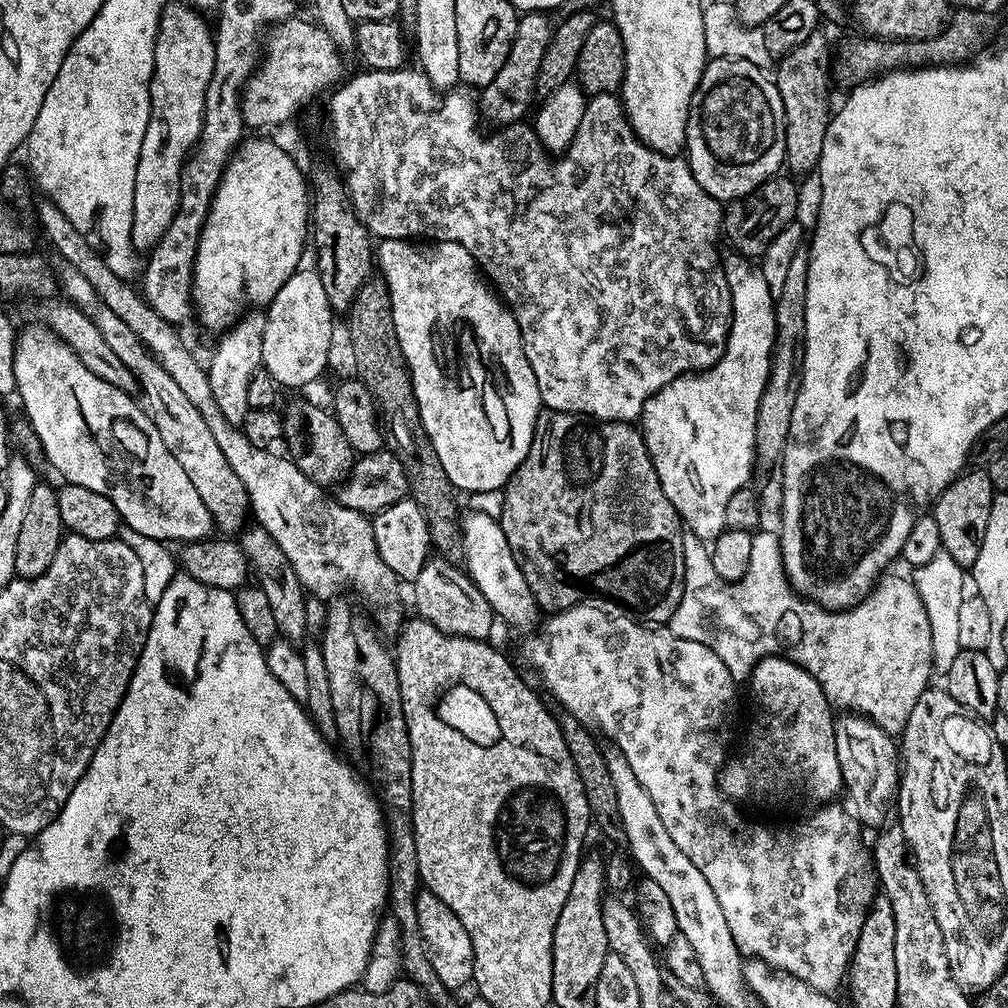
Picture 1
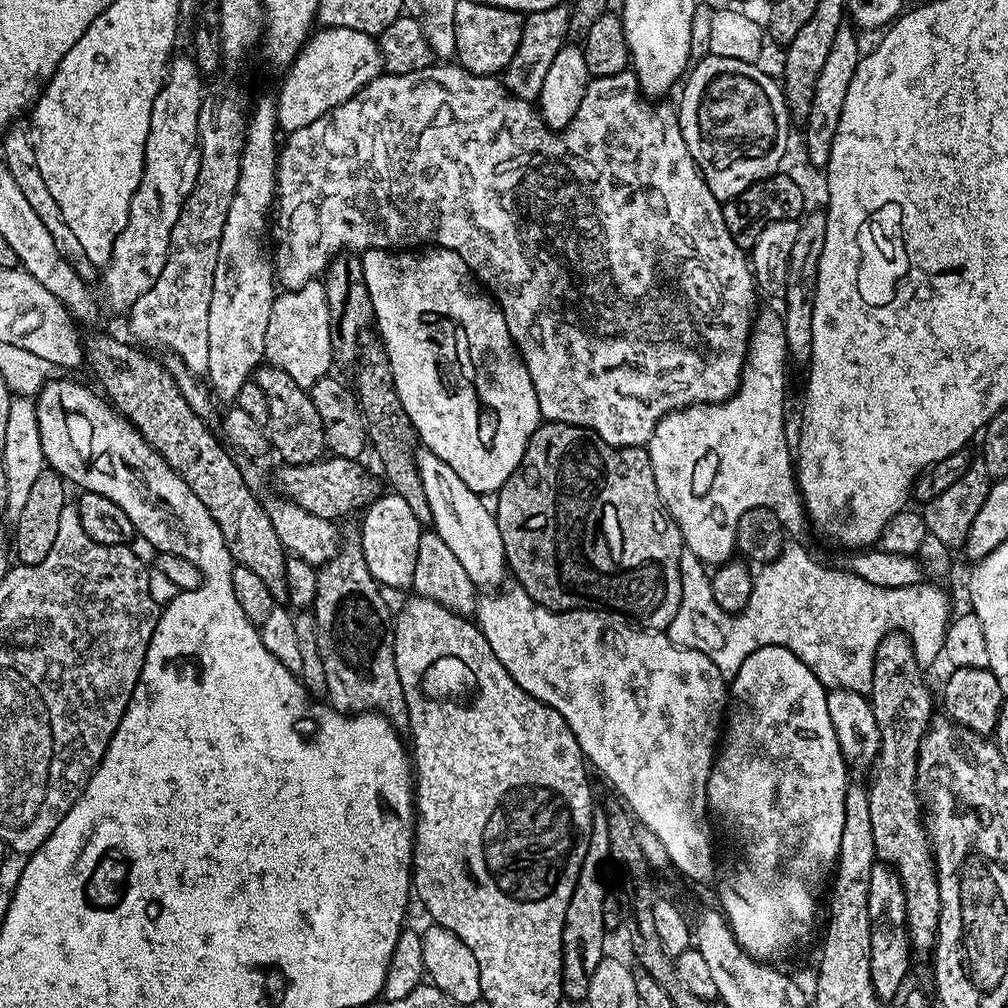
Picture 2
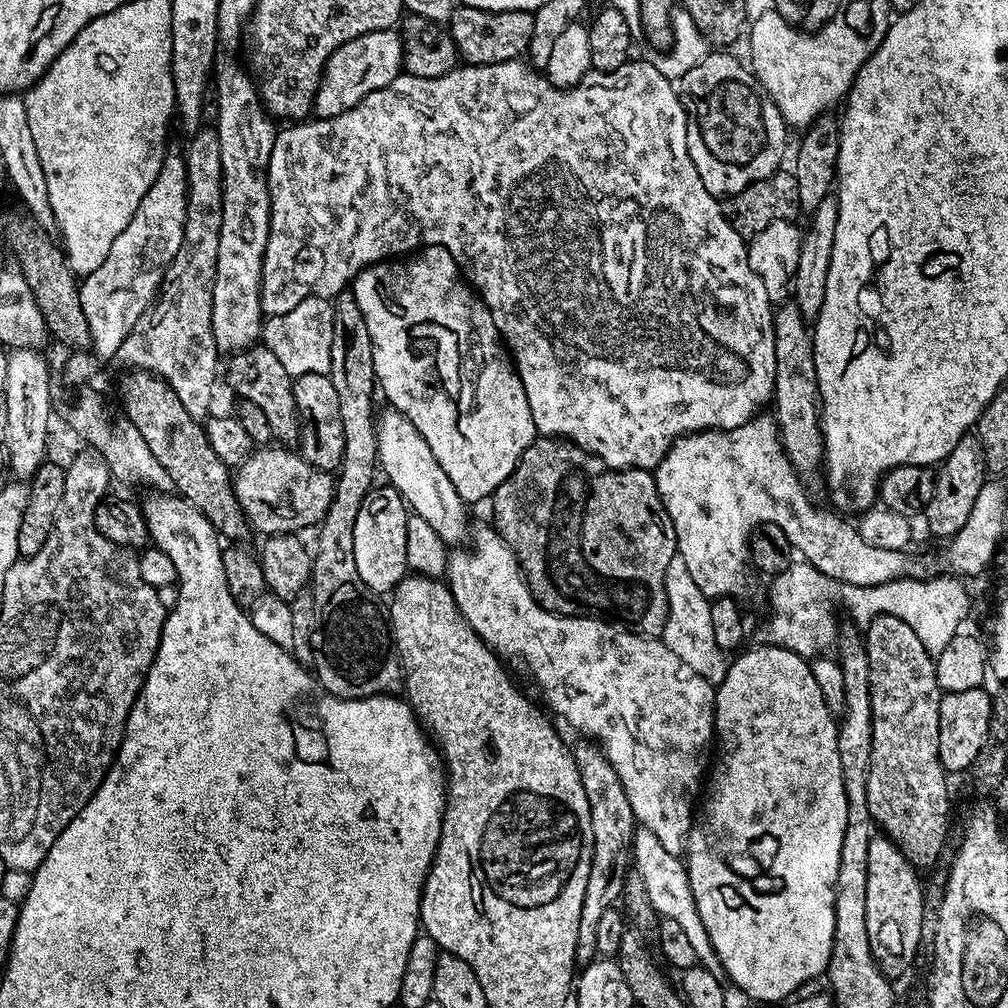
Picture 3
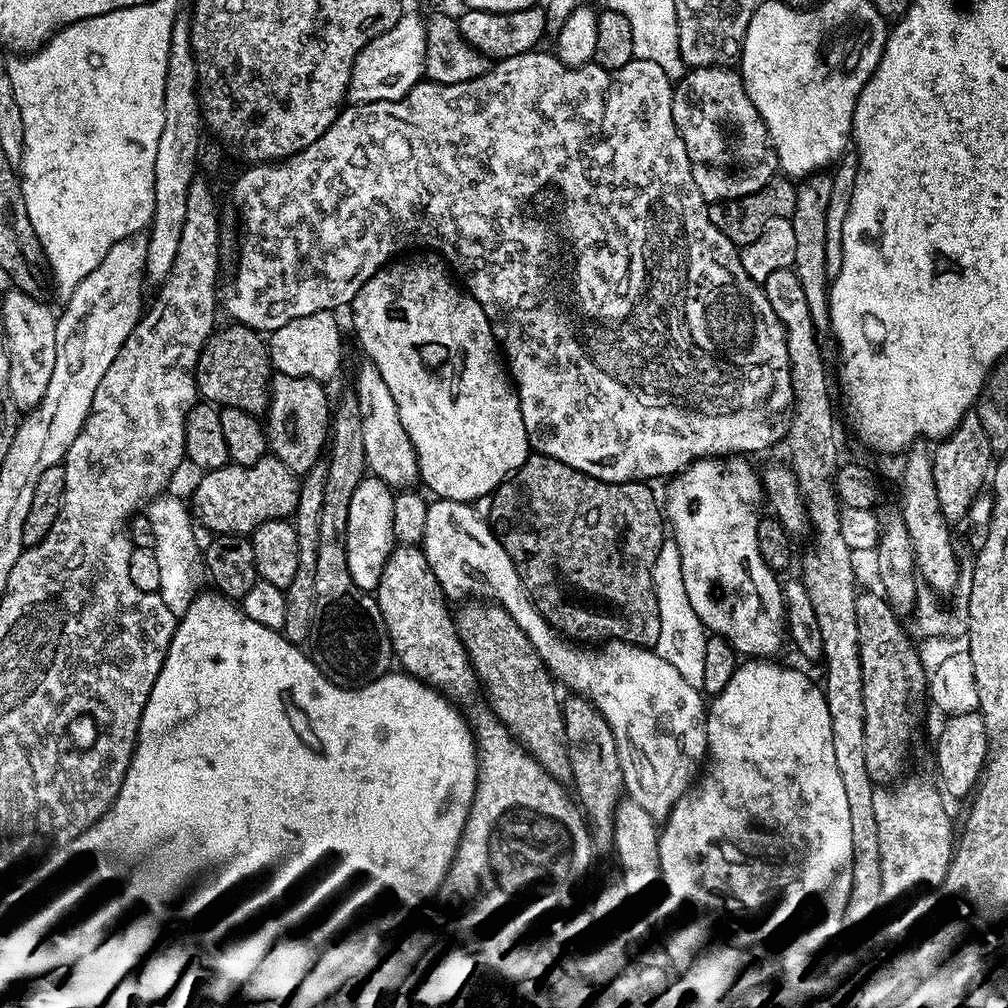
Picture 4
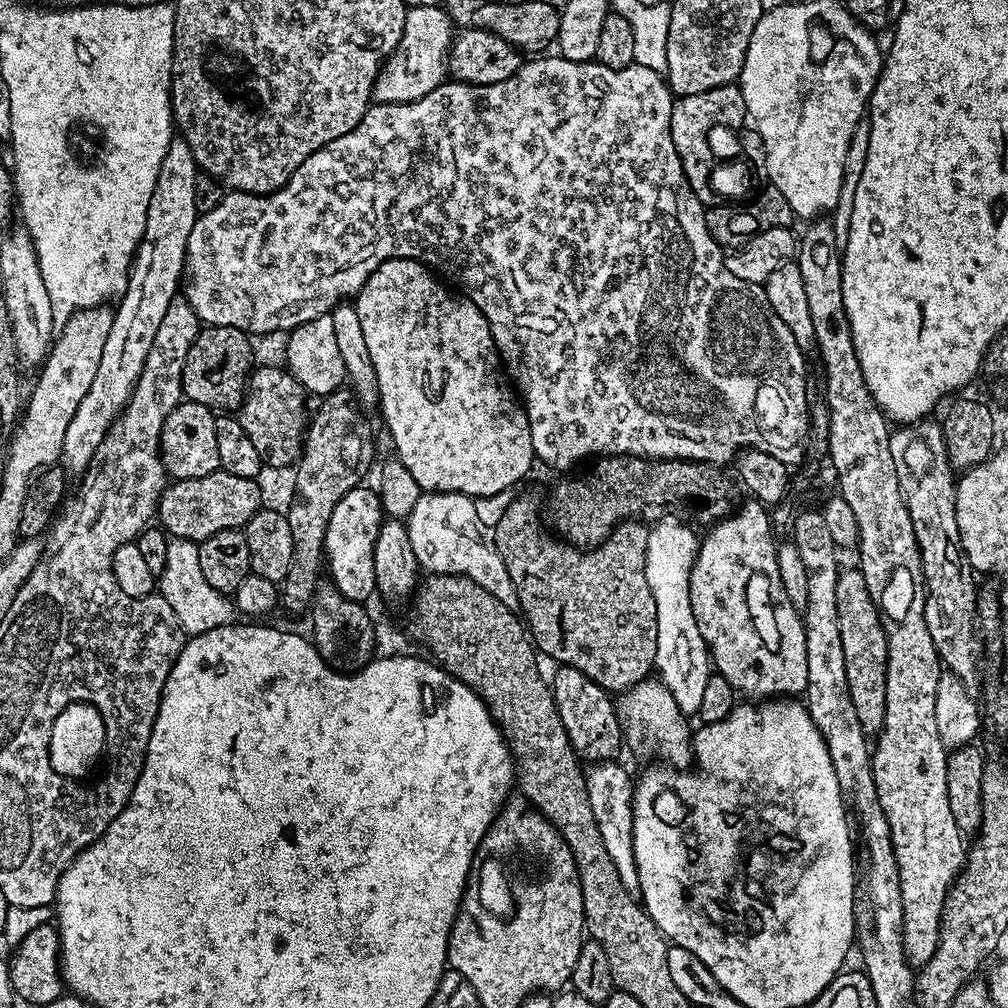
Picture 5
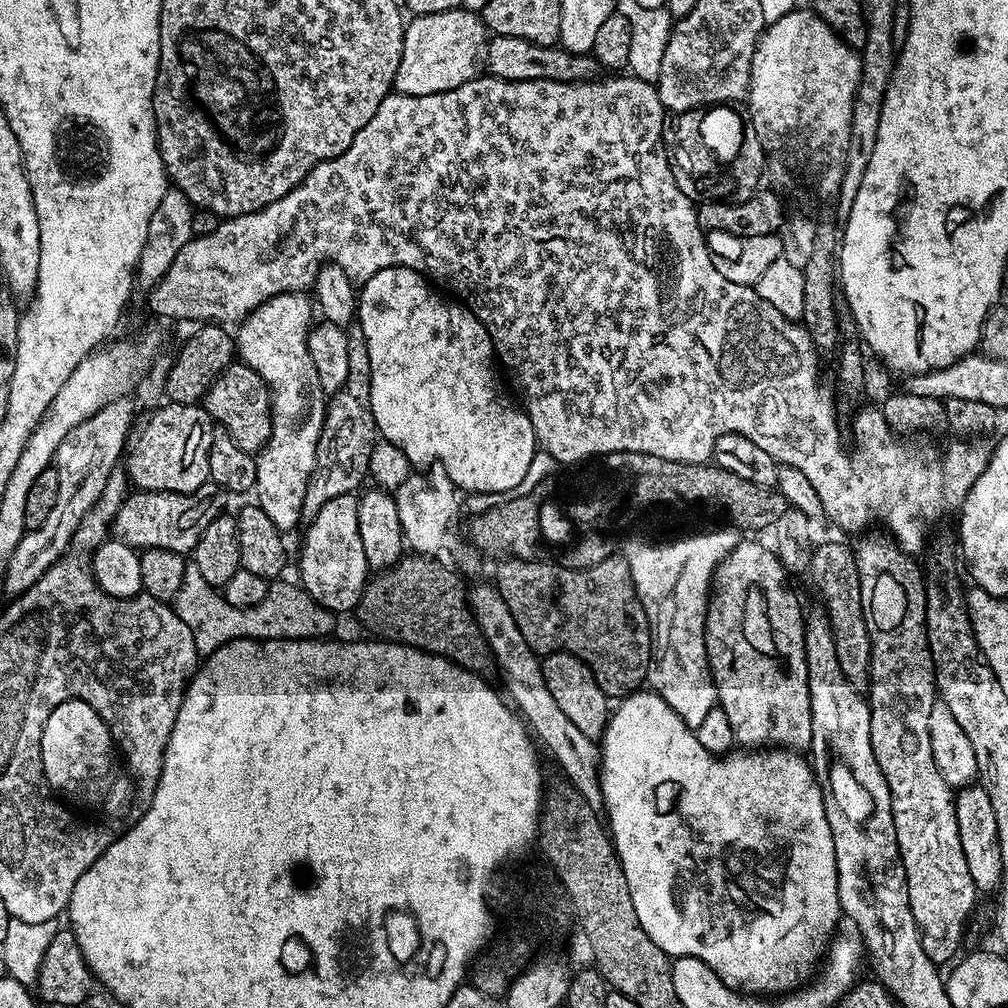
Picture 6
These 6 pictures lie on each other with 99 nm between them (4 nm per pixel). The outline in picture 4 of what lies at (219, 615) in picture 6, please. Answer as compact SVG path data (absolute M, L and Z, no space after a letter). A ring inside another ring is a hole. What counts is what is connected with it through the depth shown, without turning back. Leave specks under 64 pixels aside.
M168 495L151 497L146 504L146 515L153 526L156 539L156 545L151 551L158 562L160 597L162 602L166 602L166 606L170 606L170 610L179 618L192 605L193 598L198 595L196 576L192 573L191 562L188 561L194 559L195 556L197 559L198 544L196 548L196 532L192 529L193 517L190 515L189 505L187 503L184 505L176 496ZM188 512L190 517L188 517Z

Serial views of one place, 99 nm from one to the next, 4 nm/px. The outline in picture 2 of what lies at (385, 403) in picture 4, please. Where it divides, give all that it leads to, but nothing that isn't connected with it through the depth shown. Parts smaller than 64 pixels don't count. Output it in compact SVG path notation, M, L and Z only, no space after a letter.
M421 447L417 451L415 462L422 478L426 502L430 502L431 527L450 546L451 553L458 561L462 562L470 582L477 589L499 589L509 575L508 563L504 557L502 534L498 534L495 515L482 506L481 493L470 490L470 486L466 486L466 482L462 482L462 478L458 478L458 474L454 474L454 470L450 470L450 466L446 466L446 462L442 462L442 458L438 458L438 454L428 448Z

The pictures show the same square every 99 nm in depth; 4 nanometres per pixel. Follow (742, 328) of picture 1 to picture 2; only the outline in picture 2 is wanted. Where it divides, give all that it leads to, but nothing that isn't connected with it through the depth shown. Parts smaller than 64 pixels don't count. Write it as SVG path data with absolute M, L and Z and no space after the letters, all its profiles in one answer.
M779 311L764 312L761 316L759 313L752 325L752 335L748 338L748 359L744 362L744 373L740 376L739 392L734 393L730 399L719 404L698 404L692 402L684 406L688 408L681 407L679 410L669 411L654 426L654 434L648 440L646 447L650 458L650 466L654 470L654 482L658 486L658 494L682 534L685 549L693 552L700 560L700 563L705 566L721 566L733 559L734 553L737 551L736 531L738 530L739 519L742 518L746 511L752 510L754 507L772 508L774 514L778 516L783 524L785 533L800 532L803 528L806 528L804 501L800 498L800 490L796 487L794 475L794 452L790 447L790 440L784 437L784 363L789 363L789 360L781 313Z

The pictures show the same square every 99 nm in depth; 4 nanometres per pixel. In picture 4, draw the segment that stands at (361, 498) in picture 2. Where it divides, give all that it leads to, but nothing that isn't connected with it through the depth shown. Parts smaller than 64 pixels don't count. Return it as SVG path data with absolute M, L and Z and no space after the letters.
M271 454L263 455L252 465L229 462L222 468L205 471L201 476L204 477L197 482L191 503L198 520L200 515L201 522L212 534L251 534L263 523L291 517L298 506L301 481L297 473L291 472Z

